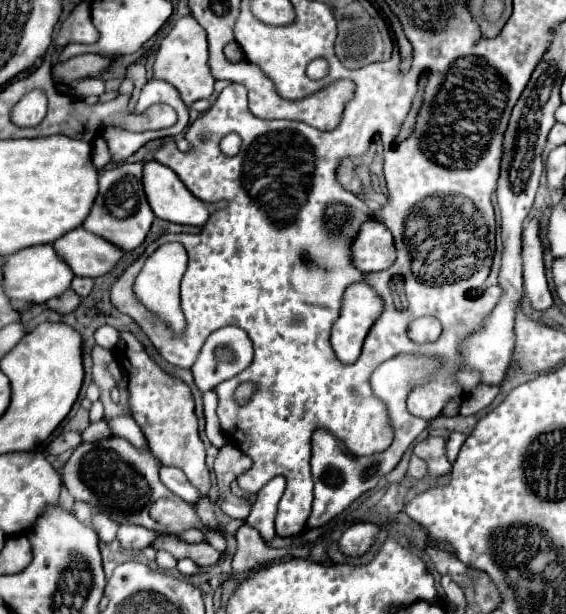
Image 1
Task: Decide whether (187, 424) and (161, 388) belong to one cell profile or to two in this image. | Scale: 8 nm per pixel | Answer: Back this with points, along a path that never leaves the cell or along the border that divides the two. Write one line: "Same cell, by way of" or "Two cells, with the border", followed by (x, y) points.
Same cell, by way of (177, 402)

